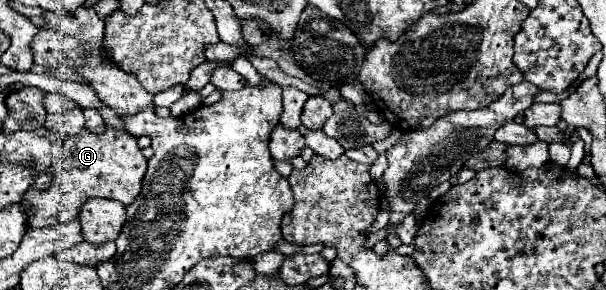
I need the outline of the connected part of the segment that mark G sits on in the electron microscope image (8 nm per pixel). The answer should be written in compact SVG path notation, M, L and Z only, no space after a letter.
M86 127L78 135L68 135L62 141L64 163L62 171L56 175L56 183L40 193L28 189L22 201L32 205L32 217L28 219L32 229L52 227L76 217L80 203L90 197L116 199L122 205L130 205L140 193L140 183L146 173L146 157L140 153L138 137L130 135L126 129L106 127L104 133L90 133Z

